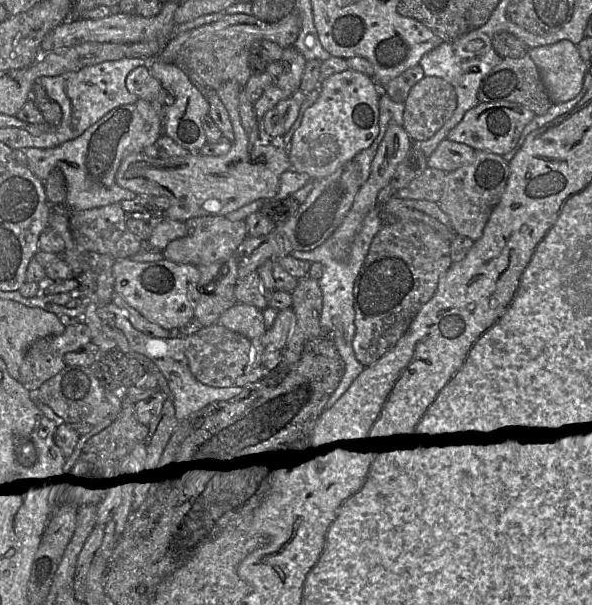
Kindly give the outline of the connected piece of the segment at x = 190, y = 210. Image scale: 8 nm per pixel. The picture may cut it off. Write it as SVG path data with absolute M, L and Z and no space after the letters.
M228 81L216 90L216 94L229 114L234 133L231 148L225 155L206 156L201 153L189 153L185 156L153 158L143 151L132 152L122 159L115 175L116 184L135 192L137 195L167 197L170 201L170 207L166 219L184 222L195 217L225 216L257 199L273 199L279 190L280 176L291 168L289 155L287 149L275 140L272 140L271 143L250 142L242 127L239 115L239 95L242 89L240 84Z

